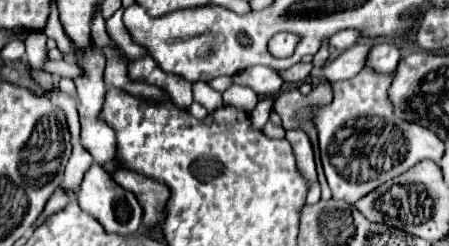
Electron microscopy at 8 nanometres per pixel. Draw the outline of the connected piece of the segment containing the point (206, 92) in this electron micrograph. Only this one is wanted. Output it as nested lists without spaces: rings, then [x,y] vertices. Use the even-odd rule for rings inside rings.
[[[196,82],[192,86],[194,90],[194,100],[200,102],[202,106],[206,106],[208,112],[214,112],[214,110],[221,108],[223,104],[222,94],[212,90],[206,82]]]

